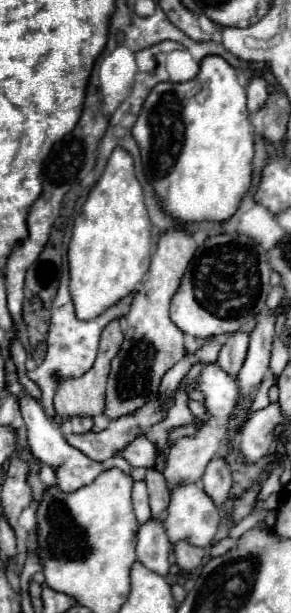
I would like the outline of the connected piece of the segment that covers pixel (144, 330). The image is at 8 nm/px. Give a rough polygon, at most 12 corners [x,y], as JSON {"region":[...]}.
{"region":[[185,230],[157,240],[149,278],[111,362],[105,416],[149,402],[185,356],[171,298],[195,254]]}

